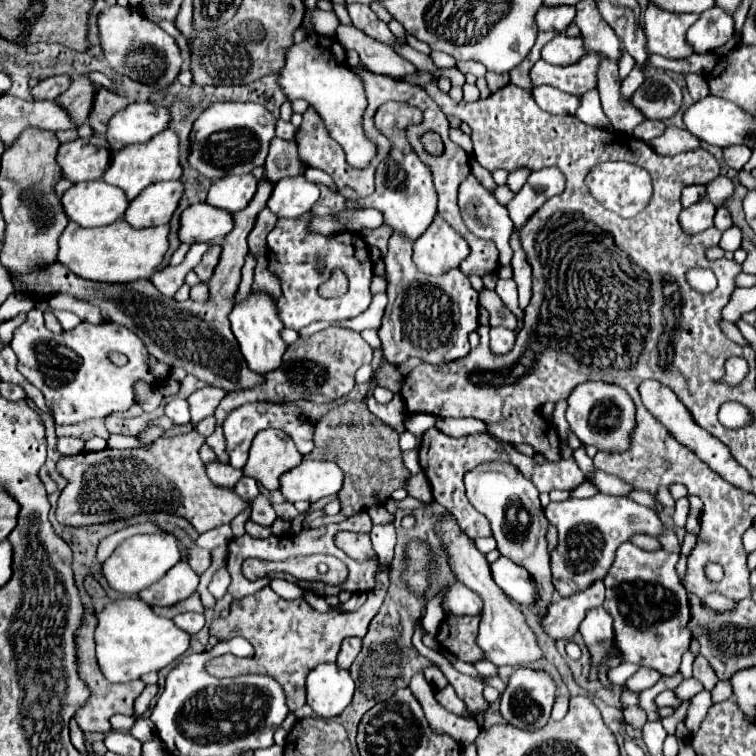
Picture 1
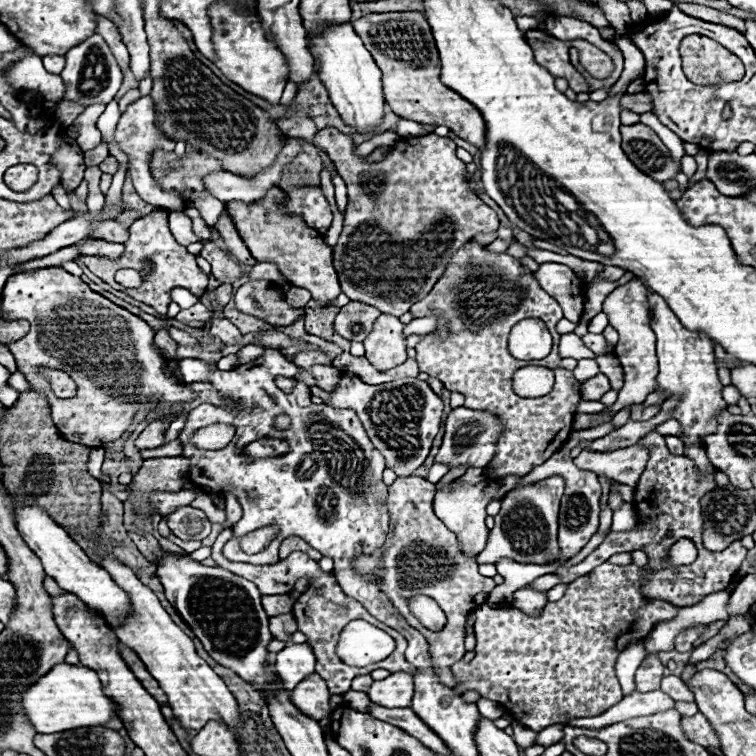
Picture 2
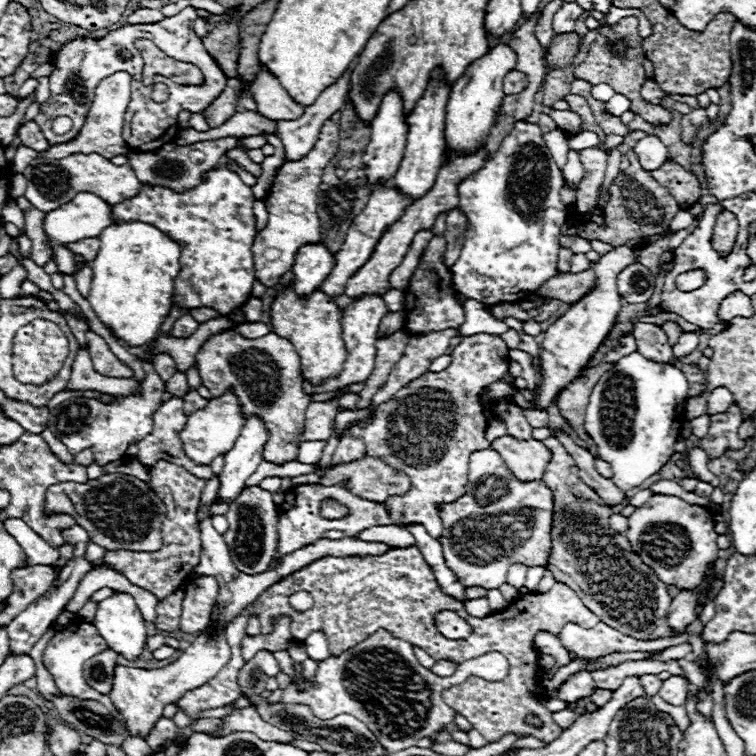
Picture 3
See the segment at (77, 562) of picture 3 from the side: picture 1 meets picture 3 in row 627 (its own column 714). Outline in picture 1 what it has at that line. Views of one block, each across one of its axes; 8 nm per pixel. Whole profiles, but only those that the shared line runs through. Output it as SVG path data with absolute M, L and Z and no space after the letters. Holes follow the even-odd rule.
M710 8L690 26L686 42L696 54L712 52L724 46L734 36L734 20L722 8Z

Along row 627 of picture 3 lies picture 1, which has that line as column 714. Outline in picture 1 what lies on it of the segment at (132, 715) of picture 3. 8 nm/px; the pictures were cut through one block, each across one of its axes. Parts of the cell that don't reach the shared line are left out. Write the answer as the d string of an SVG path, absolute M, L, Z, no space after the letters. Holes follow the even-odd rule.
M708 200L696 202L696 206L684 208L680 214L680 226L686 234L700 234L706 228L712 226L714 220L714 212L716 208L712 208L712 204L708 204Z

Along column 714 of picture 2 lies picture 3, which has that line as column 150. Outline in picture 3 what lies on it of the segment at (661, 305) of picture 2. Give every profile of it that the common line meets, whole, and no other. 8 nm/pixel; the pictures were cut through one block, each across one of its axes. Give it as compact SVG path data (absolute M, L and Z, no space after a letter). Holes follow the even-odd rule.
M146 358L146 362L144 362L146 380L140 382L142 394L116 398L116 402L112 402L112 404L102 404L94 398L70 398L70 400L64 400L60 406L56 406L50 412L48 426L56 434L56 438L68 446L70 454L76 454L84 448L92 448L94 462L104 466L112 460L124 458L124 452L130 442L138 442L148 432L152 432L152 414L162 404L164 382L150 366L150 360L152 358Z

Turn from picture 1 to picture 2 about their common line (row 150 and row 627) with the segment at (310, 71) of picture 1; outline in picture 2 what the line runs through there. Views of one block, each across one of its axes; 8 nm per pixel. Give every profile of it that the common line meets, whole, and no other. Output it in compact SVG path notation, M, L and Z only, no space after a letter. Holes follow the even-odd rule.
M352 620L342 630L336 652L342 662L362 668L388 658L394 646L394 638L388 636L384 630L364 620Z

